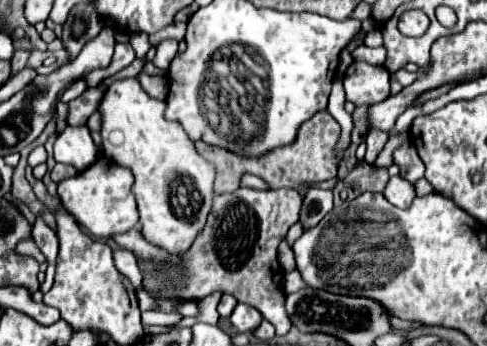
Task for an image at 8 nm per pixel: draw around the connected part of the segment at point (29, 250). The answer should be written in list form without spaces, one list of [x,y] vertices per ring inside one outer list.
[[[24,240],[24,242],[20,242],[20,244],[16,246],[16,252],[18,252],[18,254],[22,254],[22,256],[36,258],[40,264],[42,264],[42,262],[46,262],[46,260],[44,260],[44,256],[40,254],[38,246],[34,246],[34,242],[32,242],[32,240]]]

